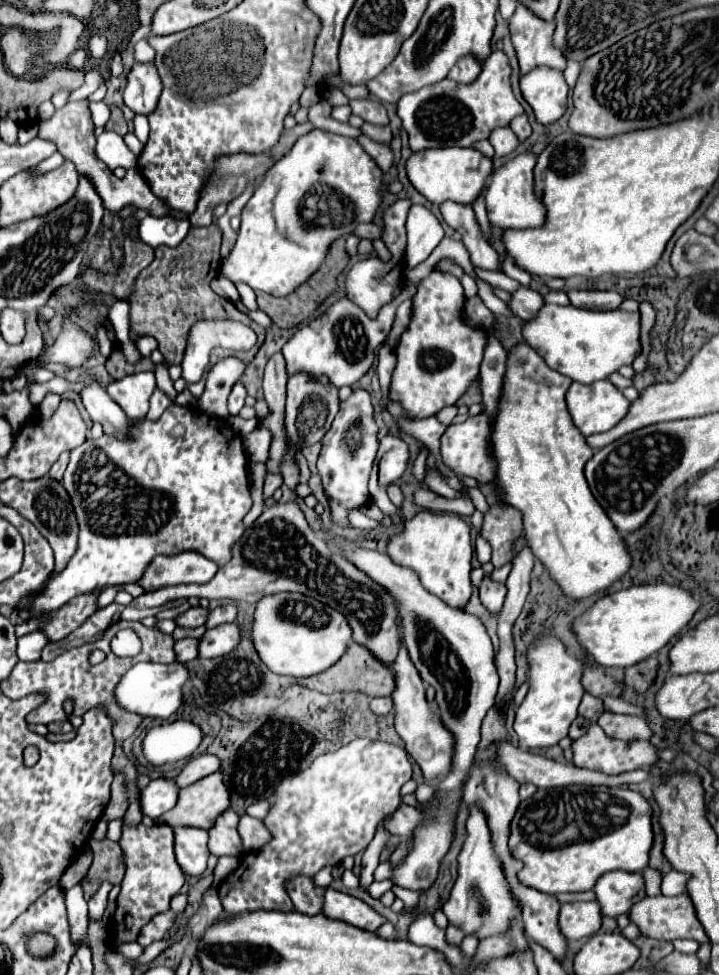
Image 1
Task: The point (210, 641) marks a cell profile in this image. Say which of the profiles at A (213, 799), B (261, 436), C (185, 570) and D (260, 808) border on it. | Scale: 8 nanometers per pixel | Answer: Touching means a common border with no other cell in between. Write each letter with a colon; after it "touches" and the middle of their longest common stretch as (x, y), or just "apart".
A: apart
B: apart
C: apart
D: apart

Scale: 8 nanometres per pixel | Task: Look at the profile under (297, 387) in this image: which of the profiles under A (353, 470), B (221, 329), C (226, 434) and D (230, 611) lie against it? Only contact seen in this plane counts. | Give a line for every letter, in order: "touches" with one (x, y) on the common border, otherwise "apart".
A: touches (331, 421)
B: apart
C: apart
D: apart

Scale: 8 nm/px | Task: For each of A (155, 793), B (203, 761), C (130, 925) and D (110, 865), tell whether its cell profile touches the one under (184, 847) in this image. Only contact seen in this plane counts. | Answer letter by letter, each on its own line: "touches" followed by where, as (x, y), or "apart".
A: apart
B: apart
C: touches (175, 855)
D: apart

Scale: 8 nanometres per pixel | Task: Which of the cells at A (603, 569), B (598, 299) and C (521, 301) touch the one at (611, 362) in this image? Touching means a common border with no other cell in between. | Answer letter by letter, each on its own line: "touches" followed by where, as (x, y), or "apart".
A: touches (548, 364)
B: touches (593, 309)
C: touches (534, 314)

